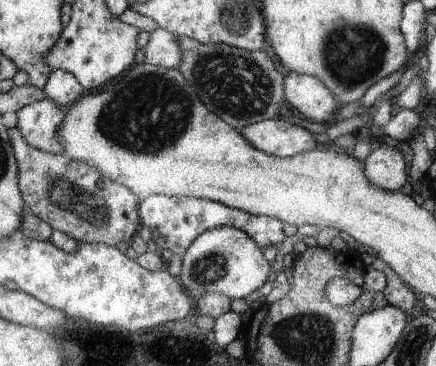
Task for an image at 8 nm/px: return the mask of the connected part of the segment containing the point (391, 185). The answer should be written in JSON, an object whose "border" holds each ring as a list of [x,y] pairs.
{"border":[[[382,144],[364,159],[366,177],[374,186],[388,191],[402,191],[408,181],[408,173],[406,161],[395,147]]]}

